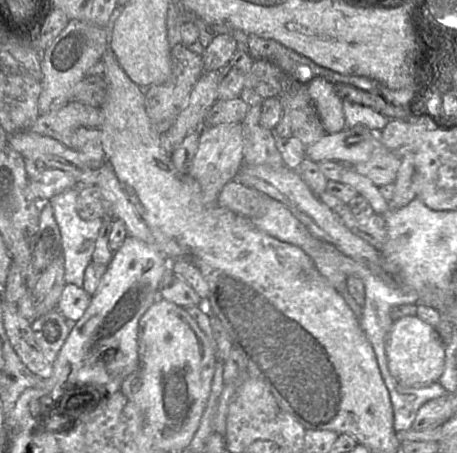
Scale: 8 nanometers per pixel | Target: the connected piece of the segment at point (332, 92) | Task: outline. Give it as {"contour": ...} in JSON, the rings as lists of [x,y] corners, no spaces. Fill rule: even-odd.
{"contour":[[[314,77],[307,84],[308,93],[313,101],[324,132],[335,134],[344,129],[344,101],[337,94],[335,87],[326,79]]]}

